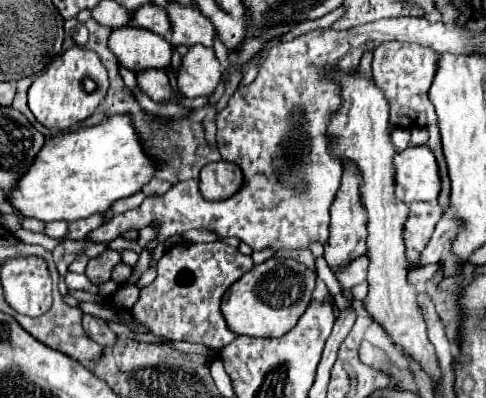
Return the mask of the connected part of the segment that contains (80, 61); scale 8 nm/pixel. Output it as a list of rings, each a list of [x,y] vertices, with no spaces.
[[[73,46],[65,50],[59,58],[55,58],[51,66],[33,80],[29,88],[29,108],[37,122],[41,122],[45,128],[53,132],[67,132],[97,110],[107,90],[107,70],[101,64],[99,56],[93,50]]]

